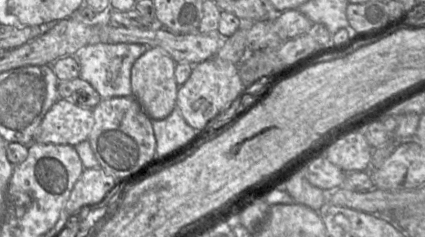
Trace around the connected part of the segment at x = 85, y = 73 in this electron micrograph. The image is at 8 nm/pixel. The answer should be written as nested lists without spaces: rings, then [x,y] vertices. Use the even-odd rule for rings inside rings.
[[[96,43],[88,44],[73,56],[79,62],[79,78],[87,81],[102,99],[113,97],[132,97],[131,70],[136,60],[150,49],[147,45],[134,43]]]

